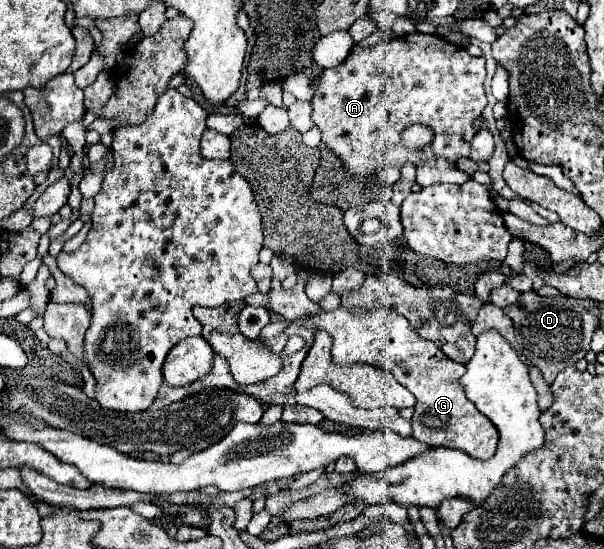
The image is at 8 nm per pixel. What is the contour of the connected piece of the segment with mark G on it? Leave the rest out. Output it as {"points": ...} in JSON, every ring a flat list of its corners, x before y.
{"points":[[339,307,329,313,321,313,303,321,303,327,323,329,333,337,331,359,339,365,367,363,389,371,403,387,407,387,417,403,411,419,413,437,421,443,433,447,453,447,469,453,475,459,489,459,497,449,497,429,495,425,471,405,459,385,465,365,451,361,435,343,421,339,403,315,397,315,391,309,367,311,361,317,355,317,345,307]]}

